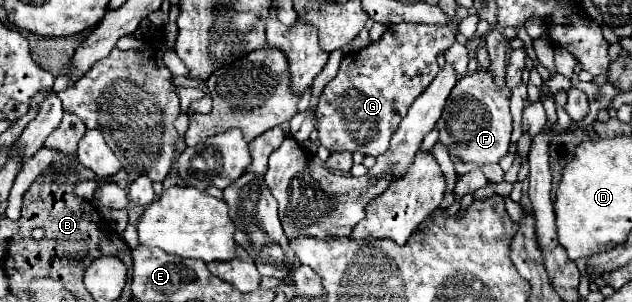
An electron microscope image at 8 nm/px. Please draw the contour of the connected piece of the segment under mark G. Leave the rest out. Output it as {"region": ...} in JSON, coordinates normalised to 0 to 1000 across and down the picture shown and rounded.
{"region":[[[631,76],[612,89],[597,142],[552,175],[536,215],[536,242],[521,268],[502,341],[505,467],[527,500],[571,500],[578,513],[603,513],[616,493],[616,467],[641,387],[650,341],[688,262],[695,215],[691,182],[707,169],[720,136],[723,96]]]}

